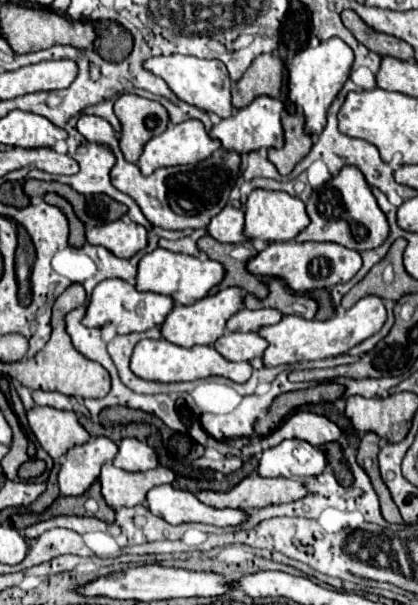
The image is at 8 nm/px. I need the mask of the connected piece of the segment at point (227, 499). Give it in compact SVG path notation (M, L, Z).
M250 474L234 488L226 492L202 490L198 492L198 500L212 508L238 508L252 510L264 508L270 504L282 504L304 498L308 492L300 480L292 478L262 478L260 474Z

